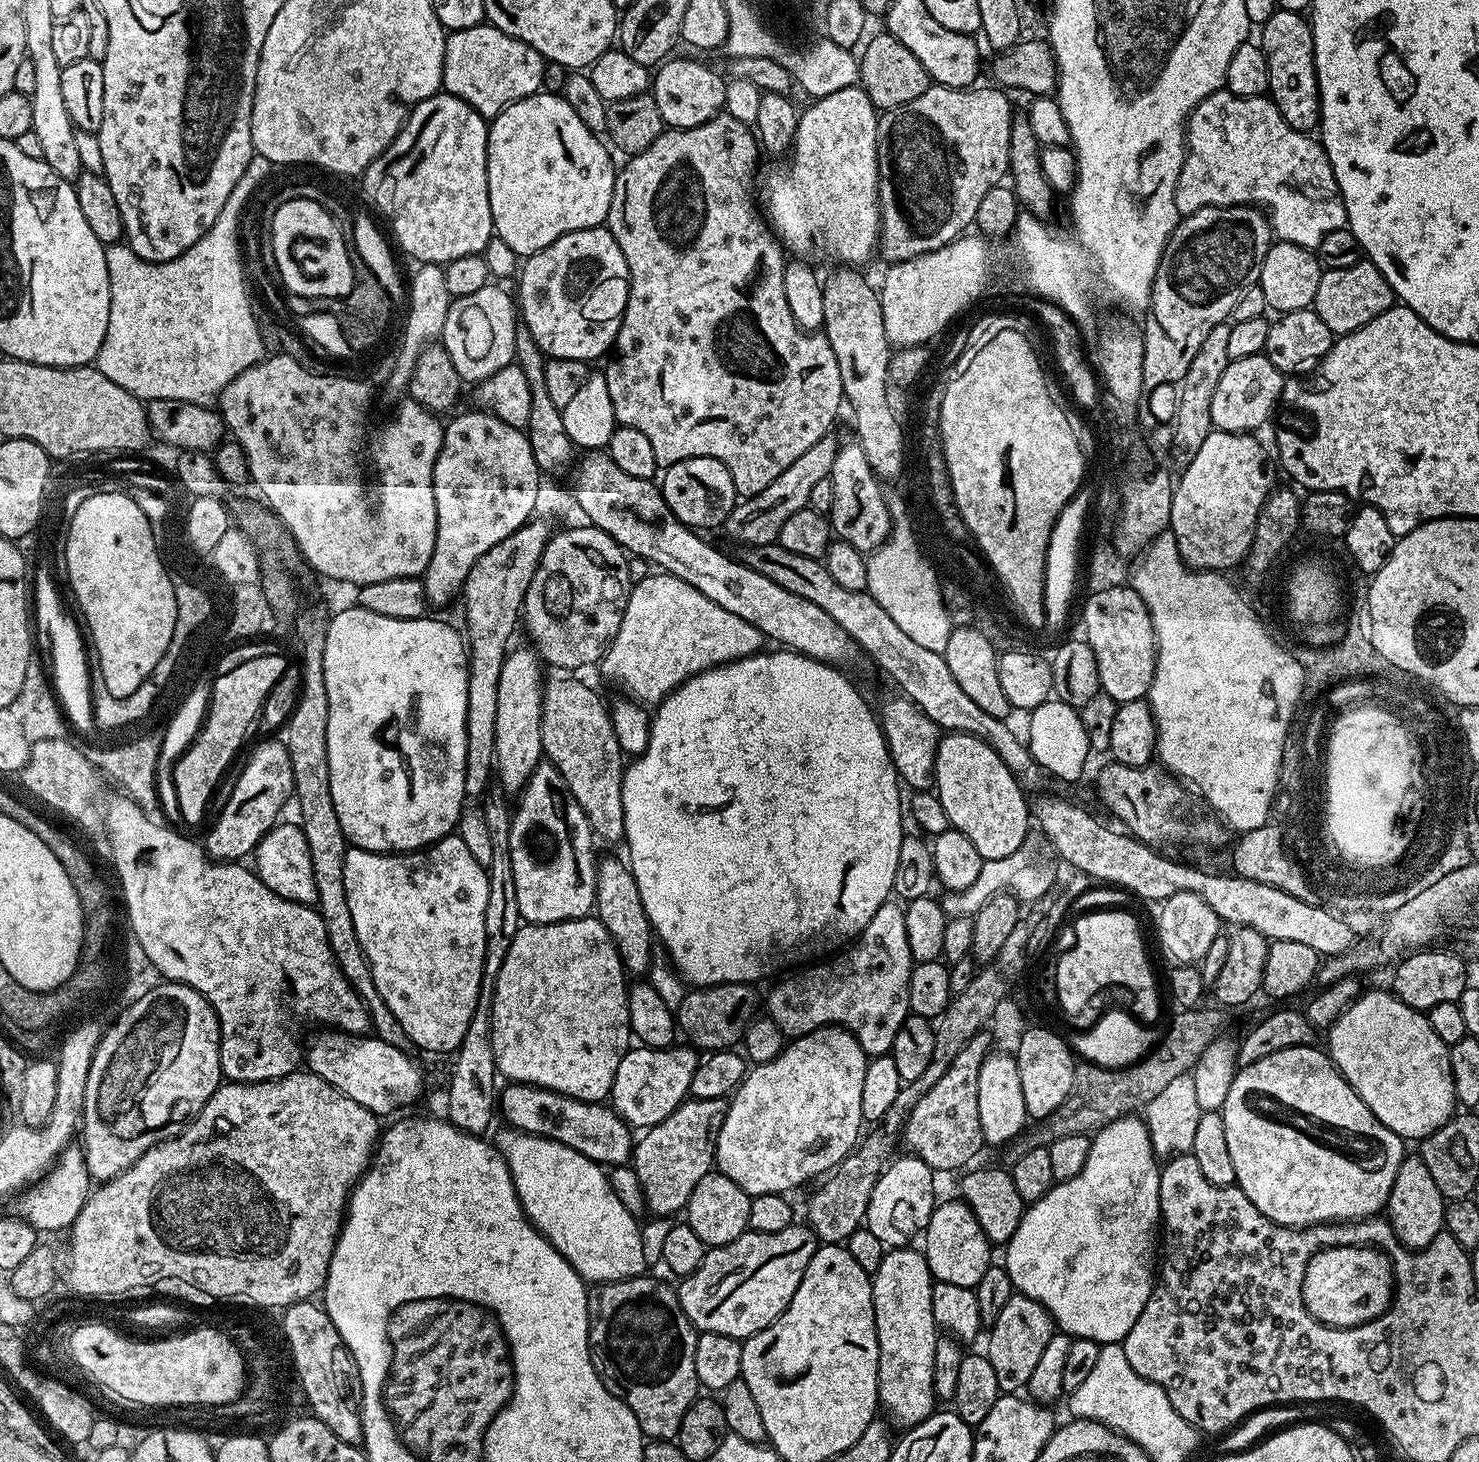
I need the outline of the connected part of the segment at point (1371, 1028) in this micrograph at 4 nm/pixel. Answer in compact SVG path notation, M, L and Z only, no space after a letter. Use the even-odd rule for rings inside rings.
M1391 991L1368 992L1360 995L1341 1012L1339 1018L1326 1029L1328 1044L1326 1051L1332 1062L1346 1082L1370 1106L1372 1113L1394 1134L1398 1134L1405 1142L1424 1140L1434 1130L1438 1130L1447 1120L1451 1120L1458 1108L1454 1094L1454 1074L1450 1070L1449 1045L1434 1034L1434 1026L1430 1026L1427 1015L1416 1008L1406 1006Z

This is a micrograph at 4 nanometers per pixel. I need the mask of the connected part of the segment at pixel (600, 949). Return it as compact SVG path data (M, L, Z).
M584 914L571 920L558 920L554 924L525 923L519 927L510 942L501 969L494 977L496 989L490 994L491 1001L491 1037L493 1058L496 1060L496 1071L508 1082L520 1086L531 1086L537 1090L547 1090L562 1096L567 1096L576 1102L604 1102L609 1099L614 1082L614 1074L618 1070L618 1062L627 1054L633 1043L634 1035L630 1024L630 1006L628 1005L628 987L624 982L626 969L620 958L620 951L612 941L612 935L600 919L592 914Z

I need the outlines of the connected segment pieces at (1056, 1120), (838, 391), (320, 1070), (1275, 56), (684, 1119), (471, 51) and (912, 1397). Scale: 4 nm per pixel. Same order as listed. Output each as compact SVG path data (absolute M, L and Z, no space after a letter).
M1204 1007L1177 1011L1177 1016L1169 1022L1164 1036L1162 1032L1159 1043L1136 1063L1123 1068L1104 1068L1102 1065L1087 1062L1077 1063L1074 1082L1070 1086L1070 1094L1066 1094L1066 1102L1062 1102L1062 1106L1058 1106L1058 1110L1054 1110L1046 1118L1035 1121L1007 1145L1009 1161L1014 1162L1022 1158L1022 1154L1035 1148L1047 1148L1066 1134L1095 1134L1118 1118L1139 1113L1152 1099L1158 1097L1174 1078L1191 1073L1198 1058L1202 1058L1202 1050L1206 1050L1206 1046L1210 1046L1210 1042L1214 1042L1221 1035L1220 1027L1224 1024L1223 1007Z
M728 115L715 116L697 128L665 130L645 152L631 157L628 165L619 169L606 224L626 258L630 290L624 318L620 322L620 333L614 345L615 351L620 351L620 357L609 366L608 372L603 373L603 378L610 390L617 421L634 430L642 430L642 434L650 438L657 465L676 464L695 456L720 460L730 470L737 493L747 498L757 496L763 488L770 486L770 482L774 482L774 478L781 476L798 458L802 458L810 446L829 435L828 427L835 422L840 412L840 400L842 404L845 395L838 362L827 336L809 334L798 327L784 297L783 275L779 271L768 272L768 268L783 269L786 252L766 223L761 209L760 212L756 209L756 163L762 157L762 149L755 131Z
M339 1030L320 1032L306 1048L307 1067L344 1092L366 1110L385 1118L391 1112L408 1108L424 1090L424 1076L415 1064L413 1057L382 1041L375 1034L353 1034Z
M1277 10L1259 32L1258 43L1266 54L1266 66L1270 70L1267 95L1294 130L1311 133L1320 122L1320 91L1314 66L1311 23L1301 13Z
M725 1097L688 1098L681 1101L665 1119L639 1135L630 1158L650 1214L668 1216L687 1207L694 1186L711 1173L715 1163L717 1134L725 1120L726 1108Z
M487 22L475 24L473 28L447 33L442 88L447 95L466 101L481 116L494 118L502 109L537 95L545 87L544 67L546 61L538 50L510 38Z
M910 1247L885 1251L878 1270L870 1276L878 1338L878 1404L888 1411L887 1419L900 1430L920 1424L938 1404L934 1390L934 1350L938 1339L932 1305L934 1281L923 1251L915 1252Z

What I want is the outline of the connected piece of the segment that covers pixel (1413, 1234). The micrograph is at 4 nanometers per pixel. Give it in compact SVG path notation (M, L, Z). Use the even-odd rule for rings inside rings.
M1418 1154L1405 1155L1398 1174L1394 1174L1394 1186L1386 1205L1386 1219L1392 1223L1396 1239L1406 1248L1419 1250L1430 1246L1439 1232L1444 1231L1444 1195L1438 1190L1426 1162Z

